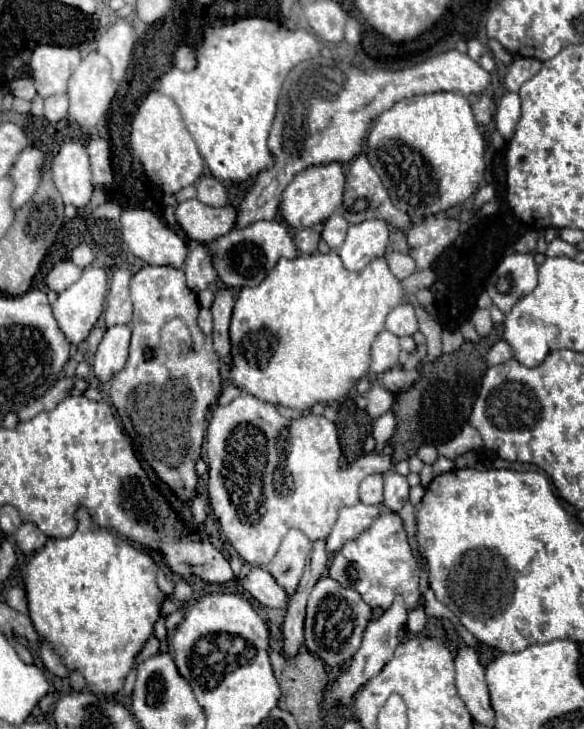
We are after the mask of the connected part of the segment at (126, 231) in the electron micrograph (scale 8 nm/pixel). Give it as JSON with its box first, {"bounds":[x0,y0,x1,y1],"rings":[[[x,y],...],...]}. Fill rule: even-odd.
{"bounds":[121,208,187,268],"rings":[[[135,208],[135,210],[123,210],[121,214],[121,236],[123,242],[127,244],[129,252],[141,260],[145,260],[147,264],[155,264],[155,266],[175,266],[181,268],[185,262],[185,254],[187,254],[187,246],[183,244],[183,240],[169,230],[151,210],[147,208]]]}

